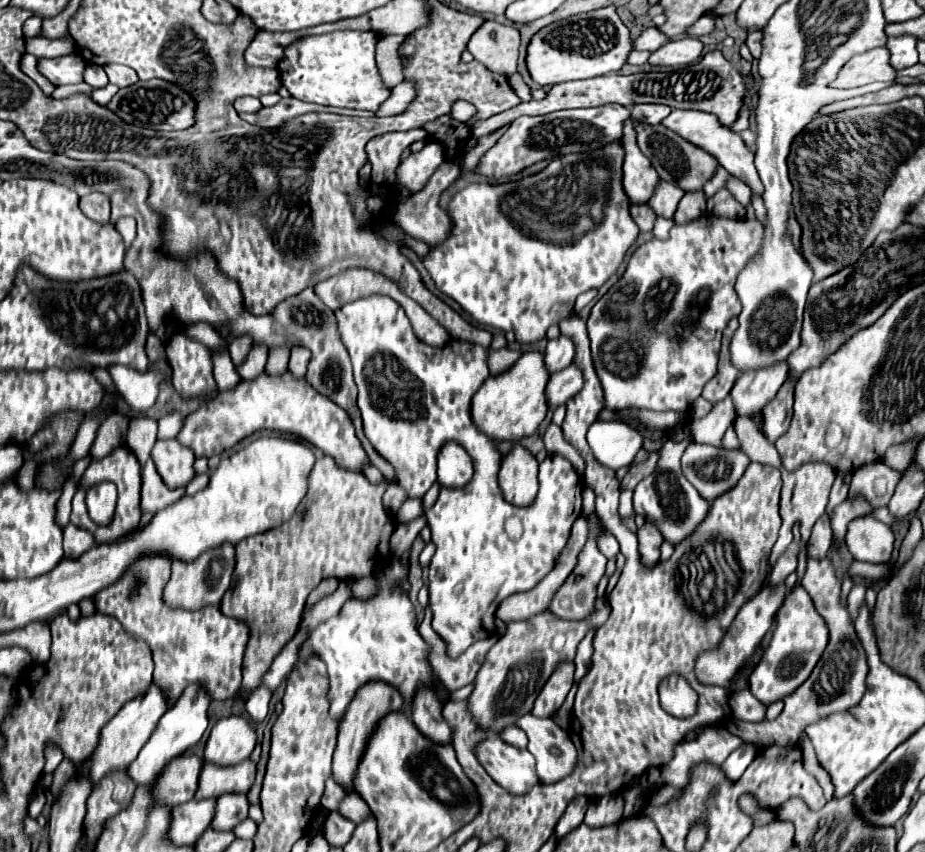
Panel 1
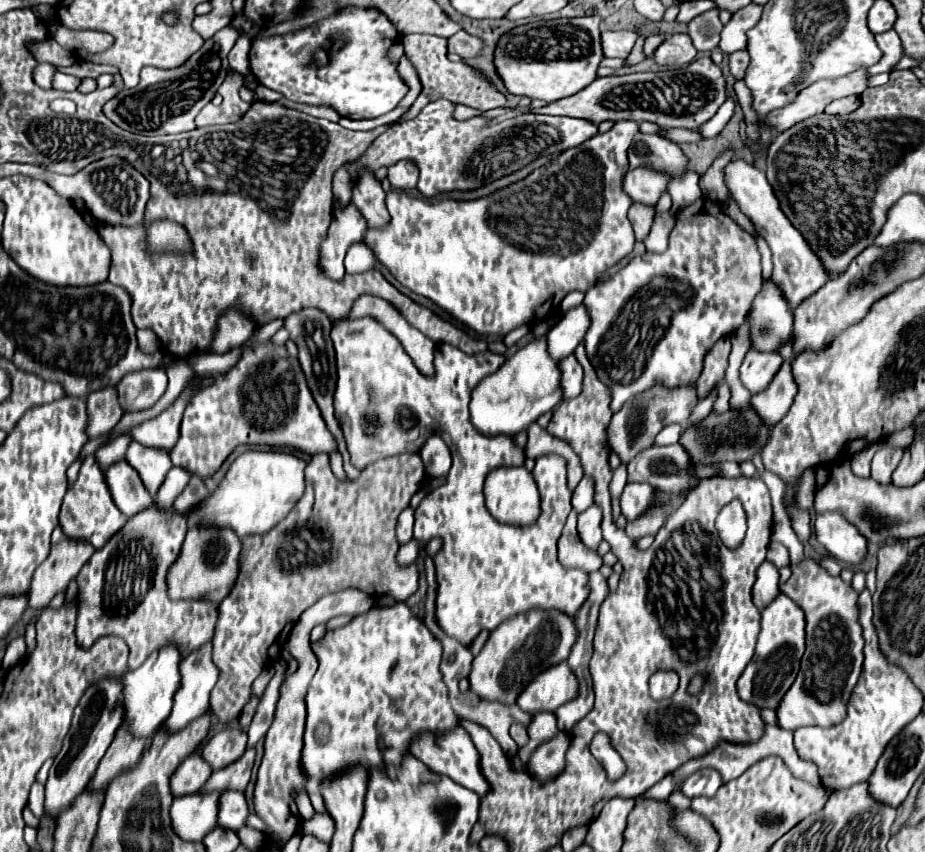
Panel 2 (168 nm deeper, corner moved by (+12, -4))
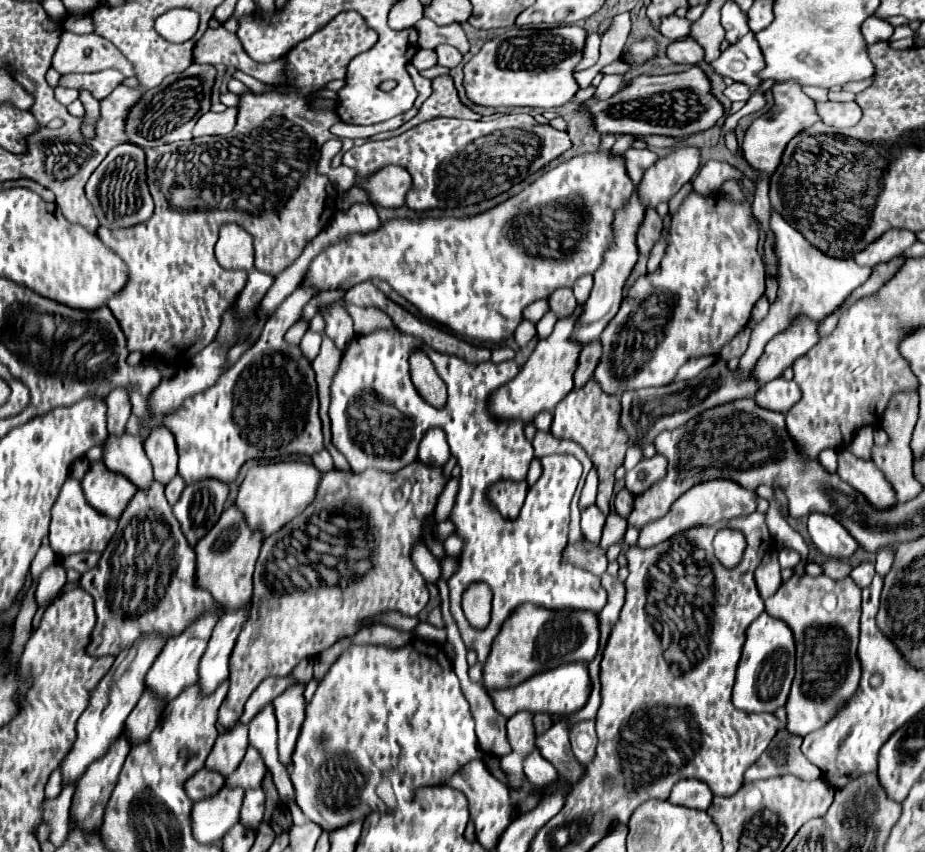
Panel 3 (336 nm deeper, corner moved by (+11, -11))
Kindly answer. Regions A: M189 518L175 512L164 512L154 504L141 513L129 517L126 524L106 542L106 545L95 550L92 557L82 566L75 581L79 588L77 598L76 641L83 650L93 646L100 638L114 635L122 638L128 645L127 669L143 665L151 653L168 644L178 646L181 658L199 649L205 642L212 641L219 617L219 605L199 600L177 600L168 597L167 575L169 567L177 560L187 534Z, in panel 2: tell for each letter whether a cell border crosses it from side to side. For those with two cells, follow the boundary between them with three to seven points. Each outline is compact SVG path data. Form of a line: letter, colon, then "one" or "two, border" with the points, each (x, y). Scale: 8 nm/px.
A: one

